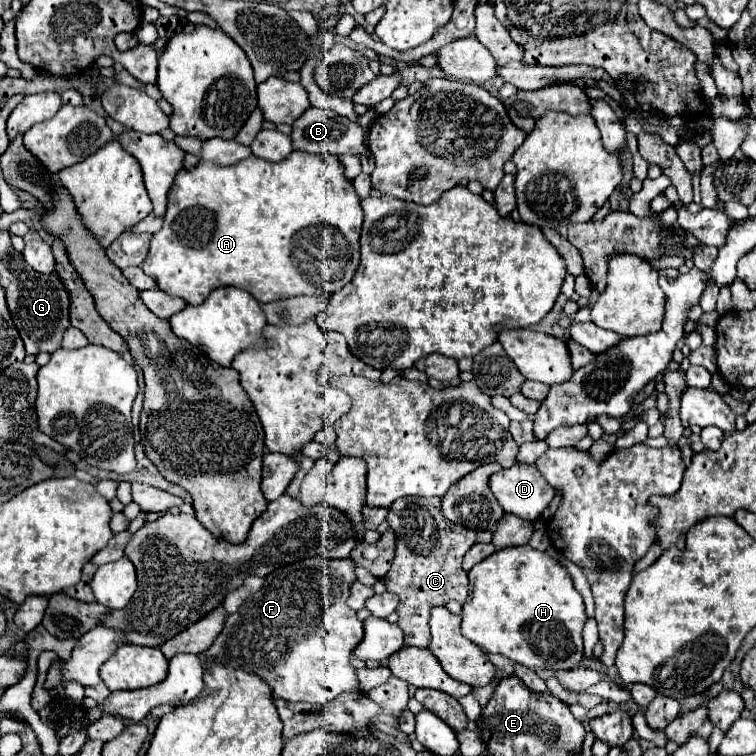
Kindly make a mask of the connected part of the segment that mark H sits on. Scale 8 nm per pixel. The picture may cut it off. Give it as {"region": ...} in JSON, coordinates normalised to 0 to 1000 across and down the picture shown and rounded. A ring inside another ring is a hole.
{"region":[[[698,721],[669,724],[640,739],[619,758],[622,784],[611,806],[611,840],[643,864],[659,864],[706,888],[741,888],[765,882],[770,874],[770,827],[775,821],[772,795],[759,779],[751,755],[728,734]]]}

